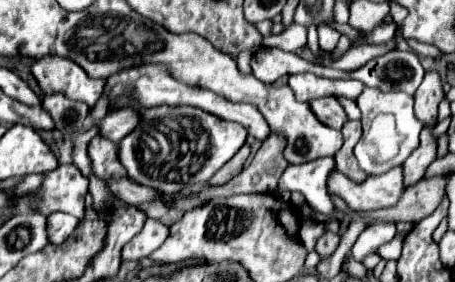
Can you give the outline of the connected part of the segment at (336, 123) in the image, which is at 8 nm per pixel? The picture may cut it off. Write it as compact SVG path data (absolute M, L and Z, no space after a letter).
M324 96L324 98L314 98L308 102L310 104L310 110L314 112L314 116L326 124L328 128L334 128L334 130L340 130L342 124L346 122L346 112L344 108L340 106L340 102L334 98L334 96Z

